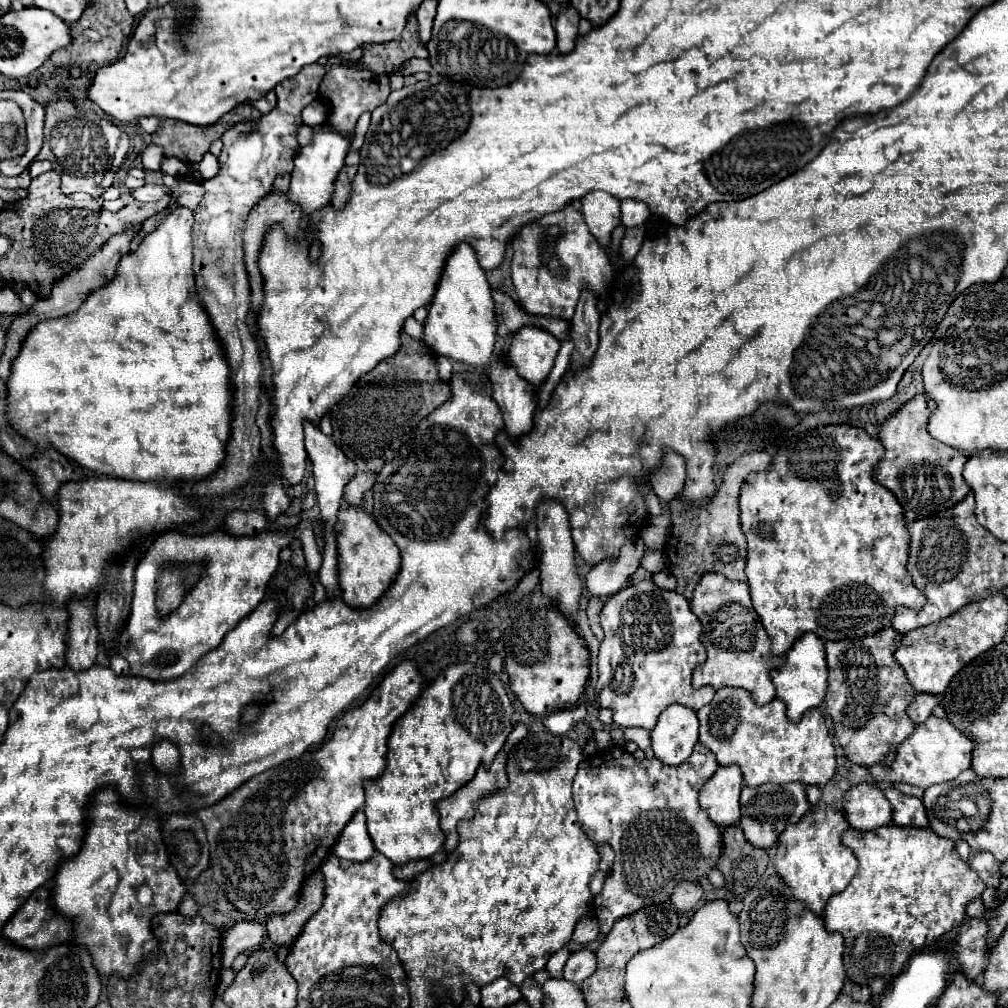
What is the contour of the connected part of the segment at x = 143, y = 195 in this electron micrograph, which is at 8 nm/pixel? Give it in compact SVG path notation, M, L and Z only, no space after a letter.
M145 184L137 190L133 190L131 194L135 200L141 200L141 202L157 202L167 194L167 188L159 186L159 184Z

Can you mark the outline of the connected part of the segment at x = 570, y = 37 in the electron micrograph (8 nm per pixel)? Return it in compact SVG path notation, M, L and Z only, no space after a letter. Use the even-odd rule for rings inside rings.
M563 6L557 20L555 20L555 32L557 32L557 52L569 54L575 48L575 40L579 36L579 14L573 6Z

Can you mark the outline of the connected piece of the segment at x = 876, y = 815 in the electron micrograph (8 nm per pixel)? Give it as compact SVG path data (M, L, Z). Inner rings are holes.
M857 784L843 796L843 812L851 828L871 830L891 824L893 808L877 784Z

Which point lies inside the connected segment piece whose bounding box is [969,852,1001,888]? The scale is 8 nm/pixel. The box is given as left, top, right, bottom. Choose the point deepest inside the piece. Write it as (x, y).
(987, 866)

